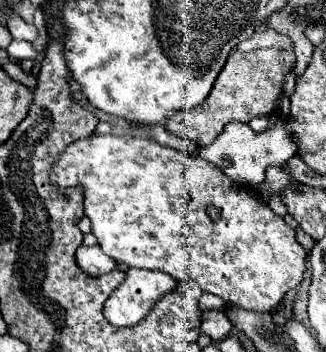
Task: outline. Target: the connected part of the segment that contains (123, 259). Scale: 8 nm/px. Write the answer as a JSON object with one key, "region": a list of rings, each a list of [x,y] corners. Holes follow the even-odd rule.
{"region":[[[92,133],[92,137],[78,139],[66,147],[58,159],[58,167],[54,167],[52,181],[58,187],[84,189],[84,215],[92,223],[92,235],[116,263],[162,271],[178,283],[194,279],[202,291],[222,297],[228,305],[266,313],[278,309],[286,293],[302,281],[306,251],[298,245],[296,231],[256,191],[236,185],[202,157],[184,155],[152,139]],[[214,209],[218,215],[210,215]]]}

